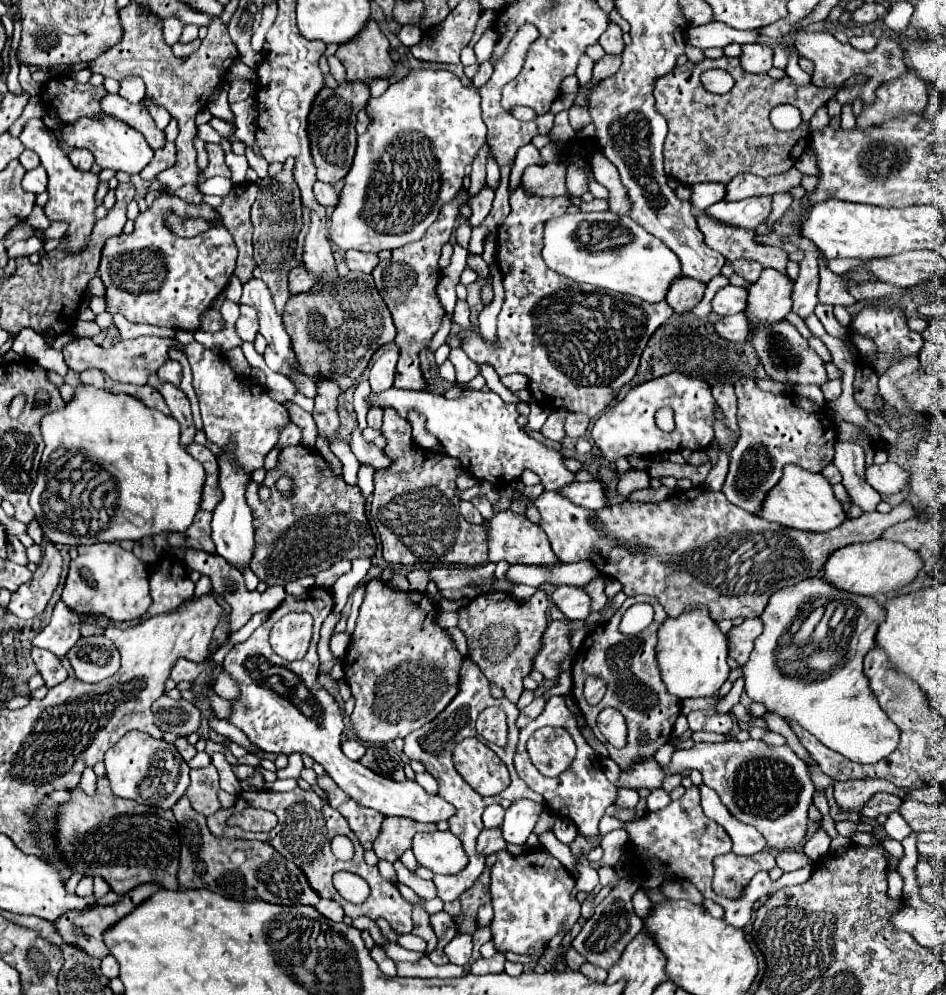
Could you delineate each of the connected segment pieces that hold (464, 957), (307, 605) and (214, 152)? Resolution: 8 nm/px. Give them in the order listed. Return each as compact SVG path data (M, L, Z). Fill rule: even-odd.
M457 934L445 948L443 952L447 954L447 958L453 962L453 964L459 964L459 966L465 966L471 958L471 948L473 948L473 938L469 934Z
M309 588L301 596L287 596L281 606L277 606L269 618L245 640L237 644L225 656L227 674L239 682L241 698L233 704L233 714L229 718L245 736L263 752L269 754L309 754L315 762L319 762L325 772L337 782L337 786L349 794L357 804L373 808L385 816L405 816L417 822L441 822L449 820L453 814L453 806L443 800L439 794L429 794L415 780L395 782L383 778L363 766L361 762L349 760L341 750L341 734L343 734L343 716L335 698L317 682L319 674L319 628L323 620L333 610L333 598L323 588ZM289 612L309 612L313 616L313 633L309 649L303 660L287 662L277 656L269 646L269 628Z
M207 144L207 152L209 152L209 166L203 170L203 176L205 178L213 178L213 176L231 178L231 170L225 164L223 148L219 144Z

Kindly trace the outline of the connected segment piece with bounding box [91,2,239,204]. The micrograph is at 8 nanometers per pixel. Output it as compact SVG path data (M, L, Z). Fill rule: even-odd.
M129 2L129 6L119 12L119 18L123 26L121 42L117 42L113 48L103 52L95 62L91 62L91 72L103 74L113 80L123 80L127 76L139 76L145 82L147 96L155 104L163 106L173 118L177 118L179 122L179 136L175 140L177 164L161 172L157 180L167 186L163 192L177 194L185 202L199 204L203 200L203 194L197 190L199 168L195 162L197 152L193 148L193 138L197 136L195 116L199 110L207 106L215 88L223 84L225 74L229 66L233 64L233 60L239 56L239 52L235 50L235 44L231 42L231 36L227 34L227 28L219 18L213 18L213 22L207 28L207 38L201 42L199 50L185 60L175 58L171 48L163 42L161 20L159 24L155 24L153 20L147 20L135 2Z

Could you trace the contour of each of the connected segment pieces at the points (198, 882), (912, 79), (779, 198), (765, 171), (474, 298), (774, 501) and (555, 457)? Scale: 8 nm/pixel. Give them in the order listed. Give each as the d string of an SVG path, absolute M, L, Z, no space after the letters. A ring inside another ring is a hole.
M183 796L173 808L173 814L181 832L181 868L179 882L181 888L187 890L211 890L225 898L245 902L251 898L259 898L263 902L281 904L281 906L297 906L307 904L315 906L321 898L311 890L303 872L283 858L271 844L259 840L241 840L241 838L215 838L205 824L205 816L197 814L187 798Z
M907 68L903 78L895 78L895 82L883 82L875 92L875 102L863 106L857 126L867 128L873 124L881 124L887 118L895 118L903 112L921 114L929 104L929 86L923 82L915 70Z
M789 192L775 194L775 196L773 196L773 212L771 212L771 216L767 218L767 222L769 222L769 224L771 224L771 222L777 222L777 220L785 214L785 210L791 206L791 202L793 202L793 196L791 196Z
M721 56L717 60L703 60L697 64L685 62L677 66L667 76L655 82L655 108L667 120L669 134L663 144L665 174L681 184L697 182L731 182L733 176L741 172L751 172L757 176L783 174L793 168L799 156L809 144L809 120L815 110L835 94L831 88L819 88L815 84L799 86L789 76L773 80L769 74L749 74L739 66L739 58ZM721 68L727 70L735 86L729 94L717 96L703 88L699 76L705 70ZM779 104L793 104L799 108L803 122L791 132L779 132L769 122L769 112ZM711 134L711 138L707 138ZM761 148L767 148L765 152Z
M479 278L479 280L475 280L473 284L469 284L467 286L467 304L469 304L469 310L471 310L471 316L469 316L469 320L471 320L471 328L473 330L477 330L477 316L479 316L479 312L483 310L483 304L481 304L481 298L479 298L479 292L481 292L481 286L483 286L485 282Z
M795 464L785 466L783 478L775 486L775 490L771 490L767 494L759 516L765 520L771 520L771 522L777 522L781 526L789 526L789 528L805 530L805 532L827 532L827 530L833 530L839 524L843 524L843 520L845 520L843 506L833 496L831 484L821 474L813 474Z
M465 386L459 398L447 400L445 396L431 392L389 388L385 392L371 394L371 406L393 406L403 418L407 418L411 408L419 410L427 418L427 430L441 442L447 454L457 458L477 480L487 480L497 488L517 482L525 470L539 474L545 490L561 490L575 482L575 474L565 466L565 456L559 450L529 438L517 424L517 406L503 402L495 392L481 392Z

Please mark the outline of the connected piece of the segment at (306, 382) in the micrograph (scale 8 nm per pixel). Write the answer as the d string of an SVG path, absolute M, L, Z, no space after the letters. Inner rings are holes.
M295 372L295 374L293 374L293 384L297 386L297 390L299 390L301 394L305 394L305 396L309 396L309 398L315 398L315 396L317 396L317 386L315 386L315 382L313 382L309 376Z

